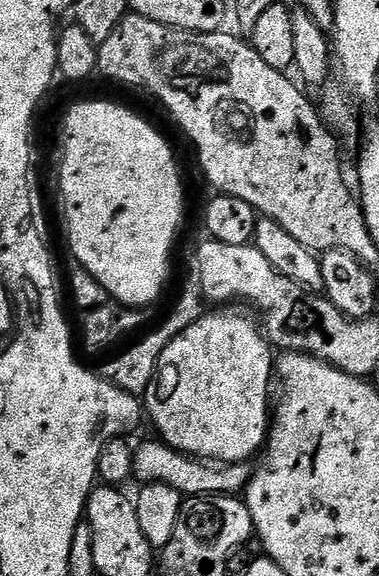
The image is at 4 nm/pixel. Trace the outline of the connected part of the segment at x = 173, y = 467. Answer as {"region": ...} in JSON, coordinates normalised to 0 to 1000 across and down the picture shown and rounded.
{"region":[[[427,764],[380,767],[354,781],[354,806],[348,819],[356,835],[369,840],[414,837],[459,847],[478,861],[496,865],[533,865],[544,858],[631,859],[652,851],[654,835],[670,821],[654,802],[583,802],[551,806],[538,799],[520,799],[499,790],[478,788],[456,774],[441,774]]]}

